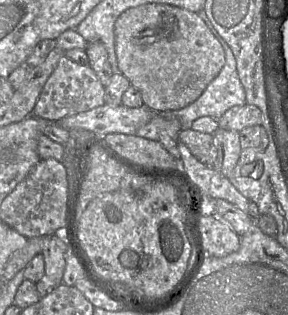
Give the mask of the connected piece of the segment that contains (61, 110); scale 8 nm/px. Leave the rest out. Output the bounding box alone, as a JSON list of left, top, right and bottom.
[32,54,105,121]

